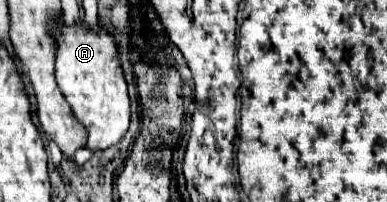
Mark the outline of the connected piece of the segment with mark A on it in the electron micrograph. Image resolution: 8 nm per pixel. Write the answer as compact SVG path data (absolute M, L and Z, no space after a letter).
M64 24L56 54L56 82L66 102L70 104L76 120L86 128L86 148L90 152L102 152L118 144L128 132L130 122L130 98L126 80L120 68L116 42L100 26L72 26Z

